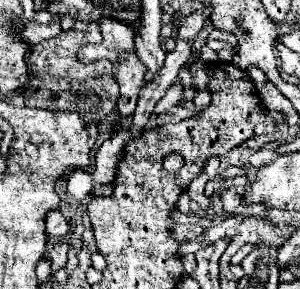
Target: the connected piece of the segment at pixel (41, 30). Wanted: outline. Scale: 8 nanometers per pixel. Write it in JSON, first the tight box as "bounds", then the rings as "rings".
{"bounds":[20,20,60,46],"rings":[[[58,20],[50,22],[50,24],[38,24],[38,22],[28,22],[24,32],[20,34],[22,40],[26,40],[30,46],[36,46],[38,42],[46,40],[46,38],[54,38],[60,34],[60,24]]]}

